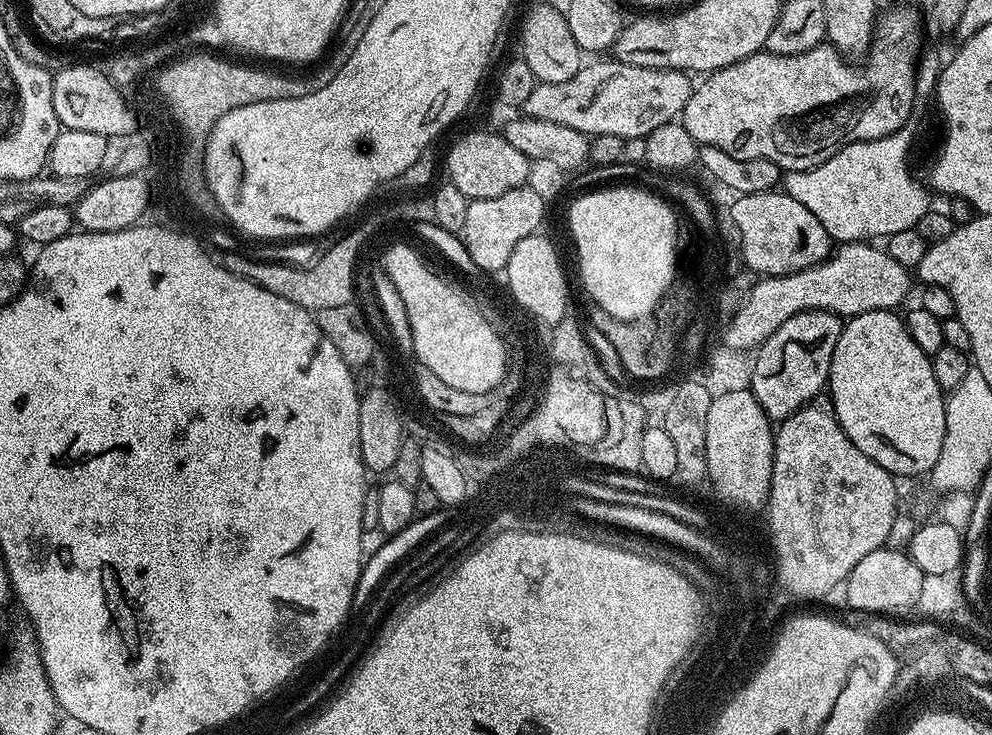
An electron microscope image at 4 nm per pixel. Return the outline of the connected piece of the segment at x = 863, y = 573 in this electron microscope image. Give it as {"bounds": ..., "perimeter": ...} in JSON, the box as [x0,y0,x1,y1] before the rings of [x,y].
{"bounds":[842,546,924,612],"perimeter":[[[885,546],[874,550],[874,554],[866,554],[866,558],[850,570],[848,579],[842,585],[842,593],[848,599],[849,606],[860,612],[904,612],[907,608],[912,610],[917,607],[924,578],[924,571],[913,562],[907,551]]]}

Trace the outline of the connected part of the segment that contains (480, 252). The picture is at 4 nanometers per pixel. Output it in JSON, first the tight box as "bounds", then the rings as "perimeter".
{"bounds":[460,186,545,274],"perimeter":[[[529,186],[506,190],[506,194],[498,194],[498,198],[469,200],[466,224],[462,226],[460,234],[466,250],[473,256],[474,266],[488,270],[491,274],[503,273],[510,262],[510,254],[514,254],[514,246],[518,246],[522,238],[537,235],[541,231],[544,208],[545,200]]]}

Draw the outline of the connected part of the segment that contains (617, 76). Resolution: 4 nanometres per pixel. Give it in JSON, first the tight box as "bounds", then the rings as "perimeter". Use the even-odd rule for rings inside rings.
{"bounds":[522,58,694,142],"perimeter":[[[615,58],[593,60],[596,61],[593,64],[585,63],[572,78],[566,81],[537,83],[530,98],[526,98],[522,106],[523,115],[570,127],[571,130],[580,131],[589,138],[602,134],[614,134],[626,142],[632,142],[649,136],[663,123],[675,121],[683,113],[686,102],[690,102],[694,80],[686,71],[668,68],[646,69],[642,66],[628,65]]]}

